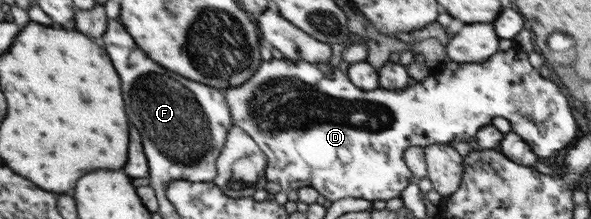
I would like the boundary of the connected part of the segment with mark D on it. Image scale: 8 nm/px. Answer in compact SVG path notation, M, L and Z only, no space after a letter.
M513 45L505 51L498 50L495 54L489 56L487 61L481 63L455 63L447 59L440 67L430 71L426 78L399 91L381 89L380 87L364 91L351 84L349 78L341 70L334 68L329 63L309 64L303 60L293 62L291 60L269 60L269 62L259 64L259 72L255 72L255 76L251 76L251 80L247 80L247 84L241 84L239 88L227 88L225 90L227 92L226 104L229 105L233 126L245 132L245 135L249 136L266 156L266 170L263 171L263 178L265 178L263 189L266 193L275 195L279 192L287 193L288 190L295 190L302 186L311 186L319 195L329 201L347 197L360 198L371 203L373 201L388 201L389 199L400 197L403 189L413 180L413 176L409 174L409 169L405 162L407 147L426 147L431 144L452 144L454 142L468 143L475 137L479 128L489 125L495 117L505 118L504 120L507 120L514 134L520 140L523 140L529 146L529 150L538 158L548 161L561 148L571 146L571 142L575 138L575 122L573 122L573 116L569 112L567 98L559 92L559 88L553 82L549 82L549 80L545 80L545 78L541 78L537 74L537 70L529 66L525 56L527 56L525 52Z

